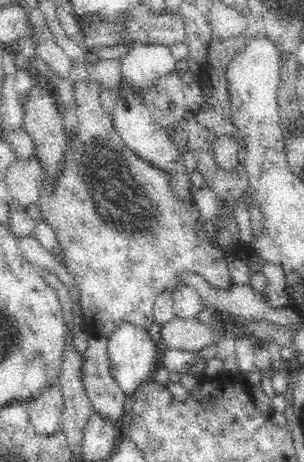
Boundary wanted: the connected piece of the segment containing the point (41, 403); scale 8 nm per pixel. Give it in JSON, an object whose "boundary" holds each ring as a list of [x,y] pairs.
{"boundary":[[[58,385],[51,387],[37,399],[24,401],[23,405],[27,409],[32,427],[41,435],[50,436],[61,431],[65,401]]]}

